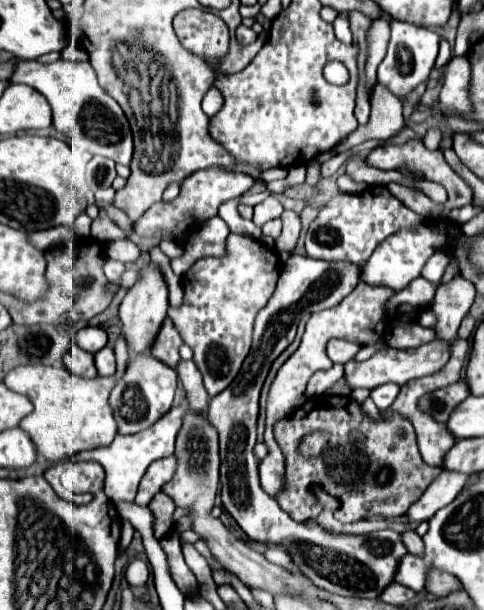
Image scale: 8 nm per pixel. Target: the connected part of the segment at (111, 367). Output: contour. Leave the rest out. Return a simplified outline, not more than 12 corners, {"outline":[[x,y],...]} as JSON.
{"outline":[[105,346],[95,354],[99,376],[115,374],[115,352]]}

